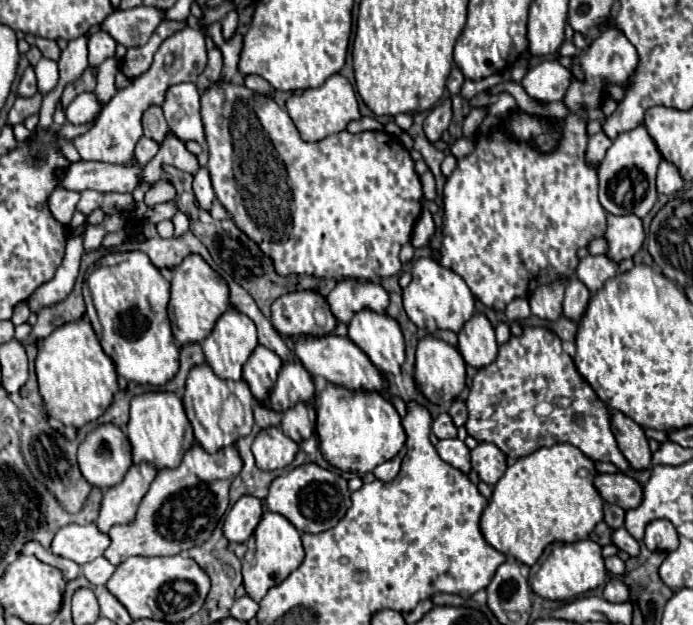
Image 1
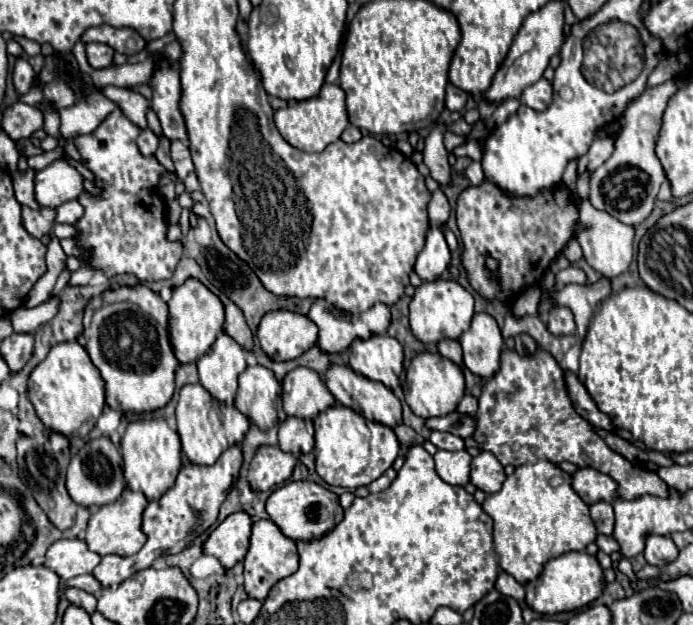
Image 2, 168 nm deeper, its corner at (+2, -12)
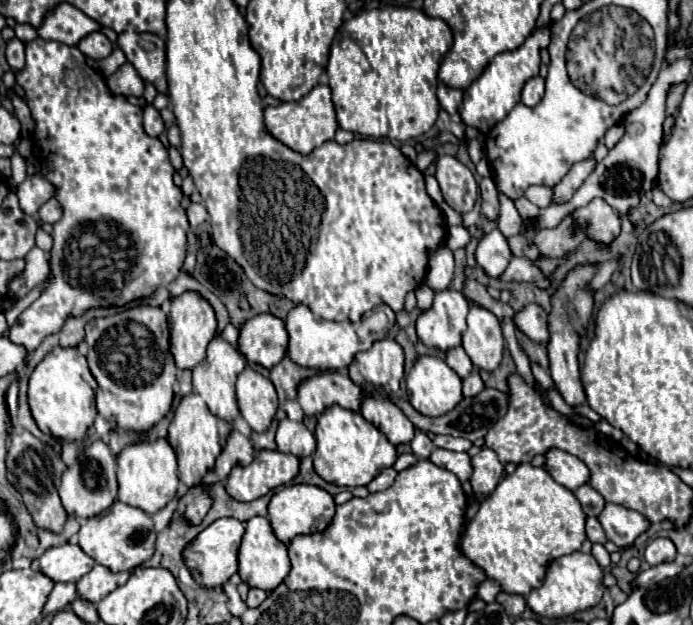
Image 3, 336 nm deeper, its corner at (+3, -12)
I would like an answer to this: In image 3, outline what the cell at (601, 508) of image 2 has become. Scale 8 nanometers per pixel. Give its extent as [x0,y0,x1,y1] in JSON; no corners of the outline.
[574,484,606,518]

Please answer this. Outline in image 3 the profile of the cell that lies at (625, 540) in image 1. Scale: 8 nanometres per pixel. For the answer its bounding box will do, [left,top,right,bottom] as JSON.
[586,518,608,544]

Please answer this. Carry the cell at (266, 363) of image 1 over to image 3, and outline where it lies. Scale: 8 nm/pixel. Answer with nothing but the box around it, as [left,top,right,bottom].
[236,366,278,432]

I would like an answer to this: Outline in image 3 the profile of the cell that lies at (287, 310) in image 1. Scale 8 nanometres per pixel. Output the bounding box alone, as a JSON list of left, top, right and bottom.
[238,314,288,368]

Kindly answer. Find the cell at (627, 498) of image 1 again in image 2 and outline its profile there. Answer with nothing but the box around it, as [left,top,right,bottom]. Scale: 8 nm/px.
[571,468,615,504]

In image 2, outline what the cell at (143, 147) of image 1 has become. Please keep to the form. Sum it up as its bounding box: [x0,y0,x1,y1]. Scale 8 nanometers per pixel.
[137,128,159,156]

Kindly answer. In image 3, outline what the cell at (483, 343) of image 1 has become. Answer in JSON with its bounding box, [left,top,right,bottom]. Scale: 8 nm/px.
[462,306,504,372]

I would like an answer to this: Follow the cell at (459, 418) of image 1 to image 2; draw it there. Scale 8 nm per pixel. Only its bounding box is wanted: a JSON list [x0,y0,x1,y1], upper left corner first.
[457,394,477,414]

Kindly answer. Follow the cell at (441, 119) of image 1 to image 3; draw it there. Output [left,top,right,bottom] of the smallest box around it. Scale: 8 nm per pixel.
[434,156,478,214]

